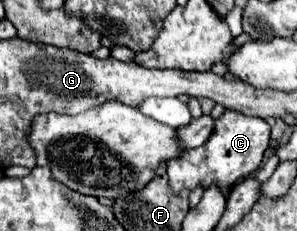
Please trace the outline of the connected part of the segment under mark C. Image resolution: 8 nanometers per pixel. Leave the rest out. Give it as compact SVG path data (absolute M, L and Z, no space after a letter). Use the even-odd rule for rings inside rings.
M225 110L225 114L215 122L215 132L207 140L205 146L185 150L181 158L167 162L167 174L169 174L169 186L175 194L181 190L193 192L195 188L209 188L217 186L221 192L227 192L231 186L235 186L239 180L253 174L263 154L269 146L269 124L263 118L255 116L243 116L235 110Z

